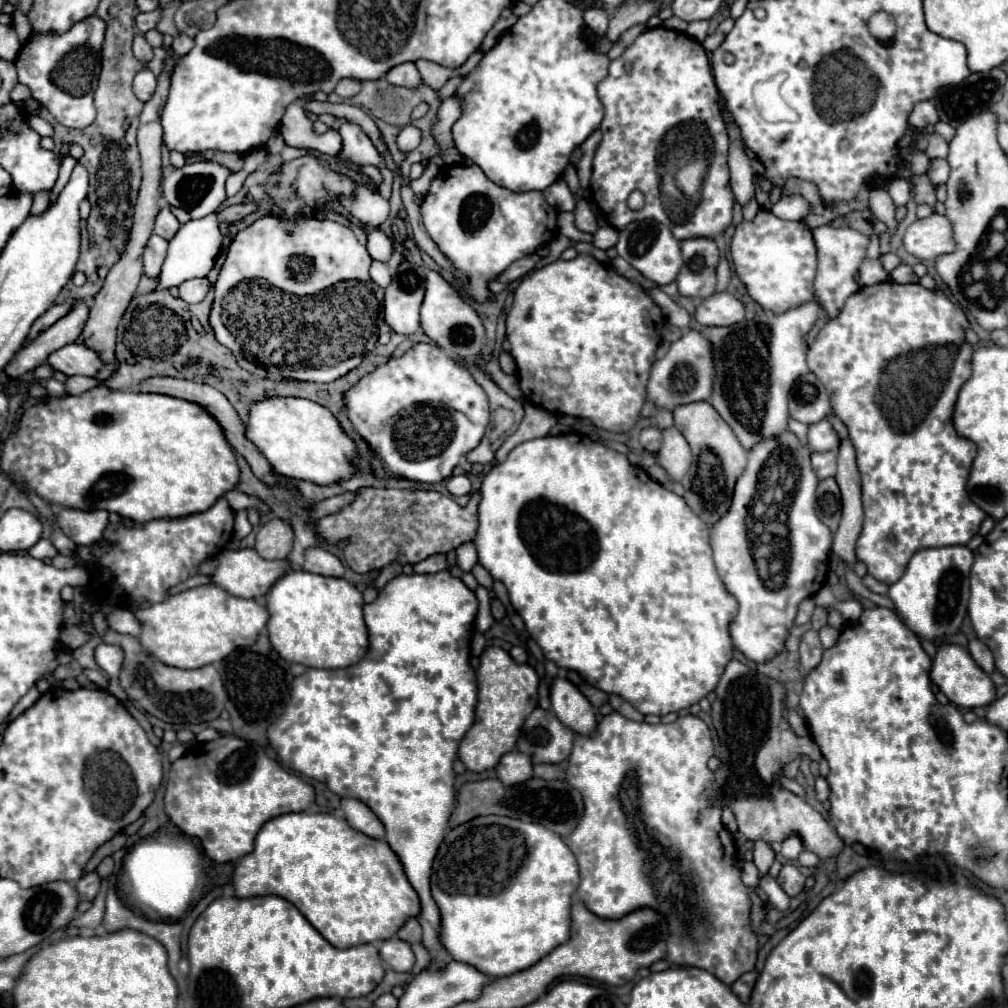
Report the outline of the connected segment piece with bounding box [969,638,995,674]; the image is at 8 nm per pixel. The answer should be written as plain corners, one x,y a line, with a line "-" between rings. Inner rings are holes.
971,640
969,642
969,654
973,656
973,660
987,672
987,674
991,674
993,670
995,670
995,662
993,662
993,654
991,654
991,650
981,642
981,640

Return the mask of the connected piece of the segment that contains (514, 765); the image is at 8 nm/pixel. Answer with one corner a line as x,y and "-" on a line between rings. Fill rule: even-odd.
517,750
507,752
495,766
497,778
503,782
503,786
515,786
519,782
529,780
533,776
531,770
533,770
531,758
527,758
527,754
519,754

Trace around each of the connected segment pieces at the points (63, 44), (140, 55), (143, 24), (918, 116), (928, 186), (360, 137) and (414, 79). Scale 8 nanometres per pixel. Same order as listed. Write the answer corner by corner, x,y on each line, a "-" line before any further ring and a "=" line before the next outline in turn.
91,16
83,22
77,22
67,34
31,36
15,60
19,82
27,84
33,92
33,98
39,100
53,114
53,118
67,128
85,128
95,120
93,92
99,76
103,34
105,22
=
137,36
137,38
133,40
133,52
135,52
135,58
137,58
143,66
147,66
147,62
151,62
151,58
153,58
153,48
147,44
147,40
145,40
143,36
=
159,10
145,12
145,14
137,14
137,18
135,18
135,26
139,28
139,32
143,32
143,34
145,34
147,30
151,30
151,28
155,28
155,26
157,26
159,18
161,18
=
919,102
909,116
909,124
917,130
923,130
927,124
937,124
937,122
939,122
939,114
931,102
=
911,176
909,178
911,182
911,188
915,190
915,198
917,198
917,204
935,204
937,198
935,198
935,186
929,182
927,176
=
343,122
339,134
343,136
343,152
339,154
341,158
349,158
357,164
385,164
385,158
359,124
=
403,62
403,64
393,66
391,70
385,72
383,78
385,78
387,82
395,84
395,86
405,86
405,88
415,88
415,86
421,84
419,70
415,68
413,62

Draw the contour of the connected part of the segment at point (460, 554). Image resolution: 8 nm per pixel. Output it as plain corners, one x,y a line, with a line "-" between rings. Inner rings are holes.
467,542
457,548
457,564
463,572
471,572
471,568
477,564
477,550
473,542

